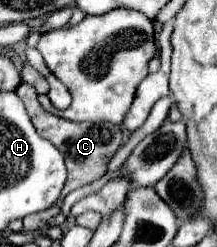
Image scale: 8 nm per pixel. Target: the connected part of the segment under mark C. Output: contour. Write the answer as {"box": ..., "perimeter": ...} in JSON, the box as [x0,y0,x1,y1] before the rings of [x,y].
{"box":[17,83,123,231],"perimeter":[[[21,83],[17,87],[17,95],[21,97],[21,101],[25,103],[27,107],[27,113],[37,129],[37,133],[45,139],[49,139],[65,157],[65,165],[67,165],[67,171],[69,171],[69,177],[67,177],[67,183],[61,191],[61,199],[51,205],[51,209],[45,209],[43,213],[35,213],[31,217],[25,217],[23,219],[23,225],[25,225],[25,231],[37,231],[37,229],[43,229],[47,225],[47,221],[59,213],[59,207],[61,207],[61,201],[63,197],[73,191],[73,189],[79,189],[83,185],[89,185],[91,181],[103,177],[107,173],[107,161],[109,157],[115,155],[115,151],[123,145],[123,131],[119,125],[115,123],[109,123],[109,121],[103,121],[103,123],[75,123],[75,121],[67,121],[67,119],[61,119],[61,117],[55,117],[51,113],[47,113],[39,101],[37,101],[37,93],[31,85],[27,83]]]}

